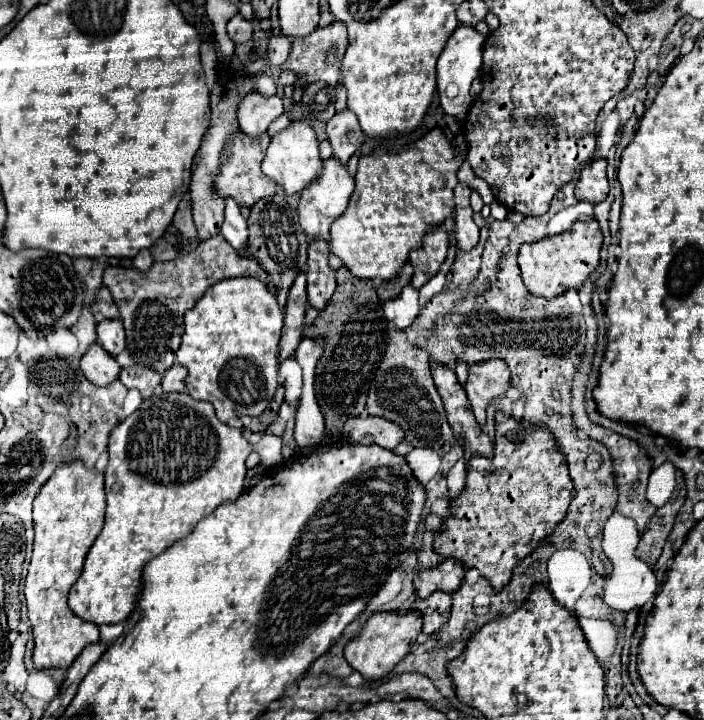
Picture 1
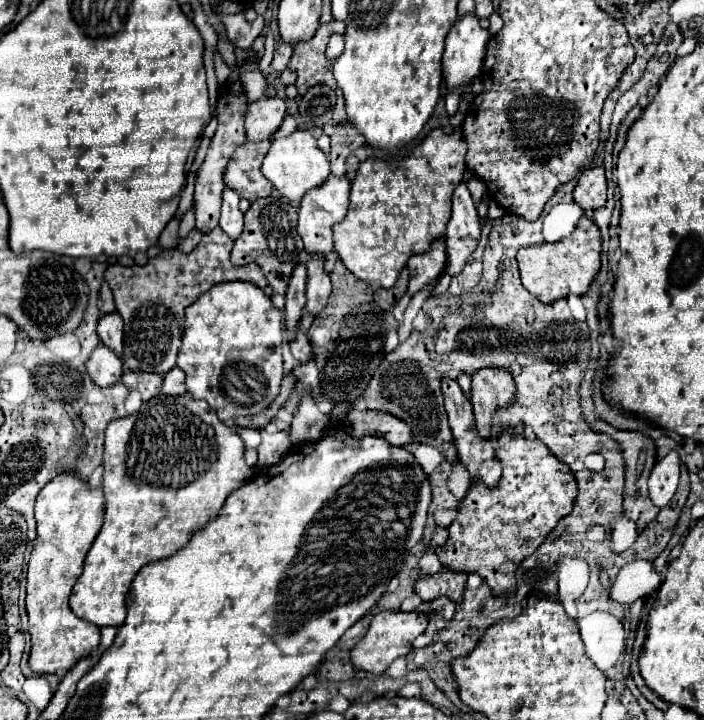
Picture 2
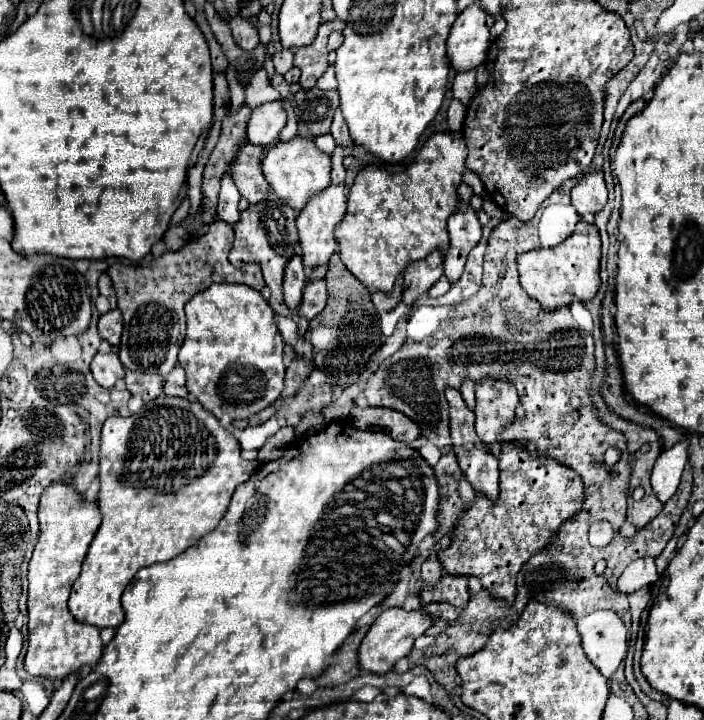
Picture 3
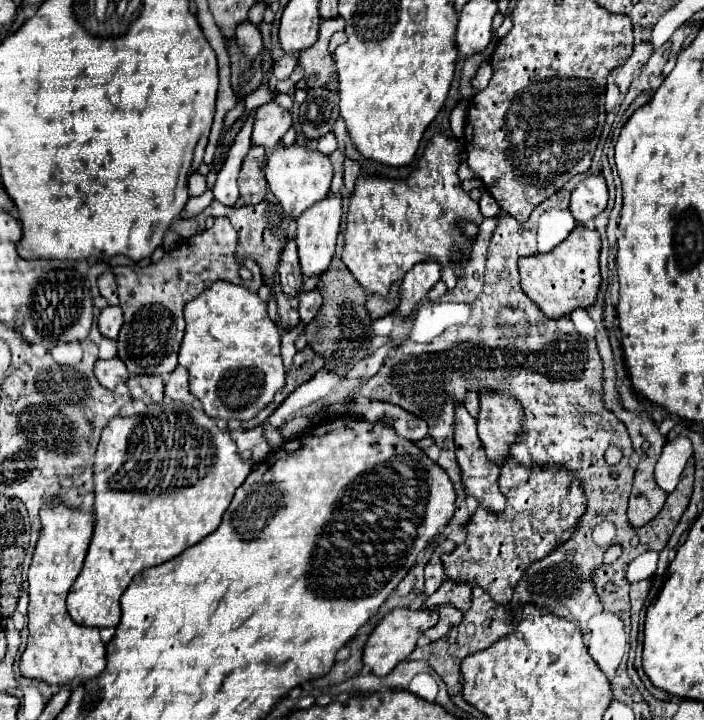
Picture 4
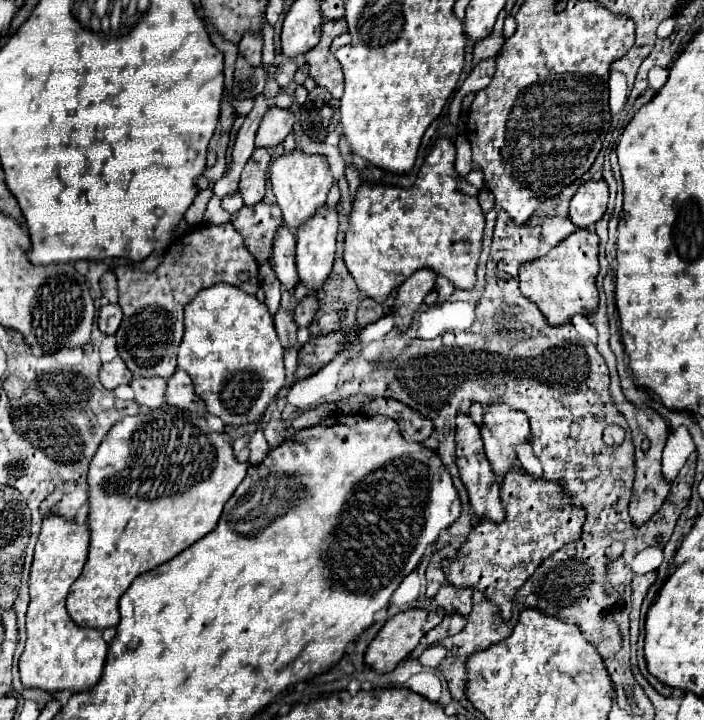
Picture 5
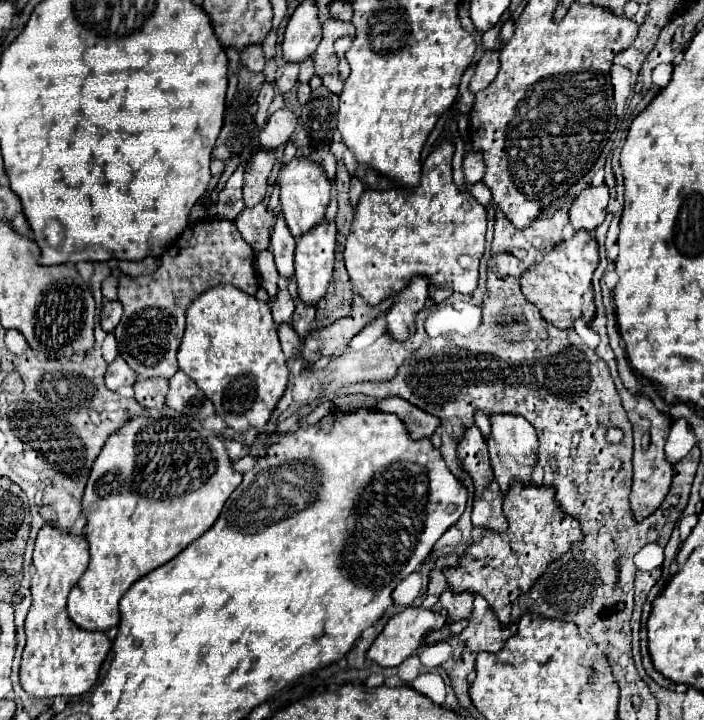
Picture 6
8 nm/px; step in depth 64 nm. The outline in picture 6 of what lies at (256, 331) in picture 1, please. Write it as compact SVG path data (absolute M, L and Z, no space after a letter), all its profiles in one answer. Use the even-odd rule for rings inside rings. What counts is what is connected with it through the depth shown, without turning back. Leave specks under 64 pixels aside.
M230 284L206 290L190 304L178 364L214 402L216 414L236 432L250 428L264 432L290 376L270 304Z

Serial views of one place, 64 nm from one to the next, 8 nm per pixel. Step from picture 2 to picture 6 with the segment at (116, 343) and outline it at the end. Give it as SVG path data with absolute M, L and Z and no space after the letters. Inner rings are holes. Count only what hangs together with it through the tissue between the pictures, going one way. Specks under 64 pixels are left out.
M118 300L114 302L106 302L104 308L102 308L102 314L100 314L100 324L106 332L112 332L116 328L116 324L120 322L122 318L122 304Z

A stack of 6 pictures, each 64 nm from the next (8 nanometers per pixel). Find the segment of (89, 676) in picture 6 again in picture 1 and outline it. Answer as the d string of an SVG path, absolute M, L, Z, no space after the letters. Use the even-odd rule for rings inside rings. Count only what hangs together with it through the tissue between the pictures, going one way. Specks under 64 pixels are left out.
M82 464L58 468L50 476L48 484L44 484L44 488L40 488L40 492L38 492L38 496L34 500L34 530L36 530L36 538L34 538L34 552L32 552L32 560L30 560L30 568L28 568L28 576L26 576L26 584L24 584L24 594L26 594L28 618L30 618L32 634L34 634L32 660L34 660L34 668L38 668L38 670L68 668L80 656L80 652L86 646L98 644L98 640L100 640L98 626L78 618L68 608L66 598L68 598L68 592L70 592L72 584L82 574L82 564L84 564L84 558L86 558L90 546L94 544L96 536L102 530L104 510L106 510L104 474L98 472L98 470L88 470Z

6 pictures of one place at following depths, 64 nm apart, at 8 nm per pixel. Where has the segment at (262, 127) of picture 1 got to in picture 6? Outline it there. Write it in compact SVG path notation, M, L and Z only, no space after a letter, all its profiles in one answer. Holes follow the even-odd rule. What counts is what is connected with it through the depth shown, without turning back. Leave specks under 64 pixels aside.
M286 108L276 110L270 116L268 124L260 130L260 146L270 148L270 150L274 150L278 146L284 146L290 140L296 124L298 124L298 118L296 118L294 112L286 110Z

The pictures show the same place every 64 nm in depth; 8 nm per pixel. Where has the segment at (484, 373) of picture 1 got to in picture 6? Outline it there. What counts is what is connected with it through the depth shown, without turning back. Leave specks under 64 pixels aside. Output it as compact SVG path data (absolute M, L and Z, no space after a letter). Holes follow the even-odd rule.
M494 414L490 416L492 422L492 434L488 438L488 450L490 450L490 462L494 468L494 476L502 488L502 494L508 492L508 488L514 482L532 484L532 472L534 464L538 460L538 434L536 428L522 416L512 414Z

